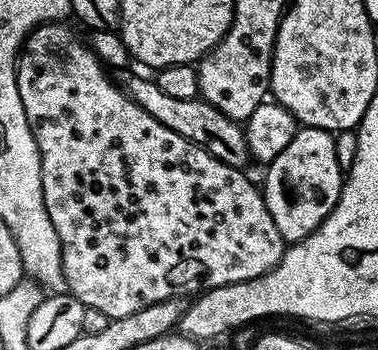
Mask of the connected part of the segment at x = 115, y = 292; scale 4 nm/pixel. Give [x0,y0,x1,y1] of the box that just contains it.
[18,21,284,319]

